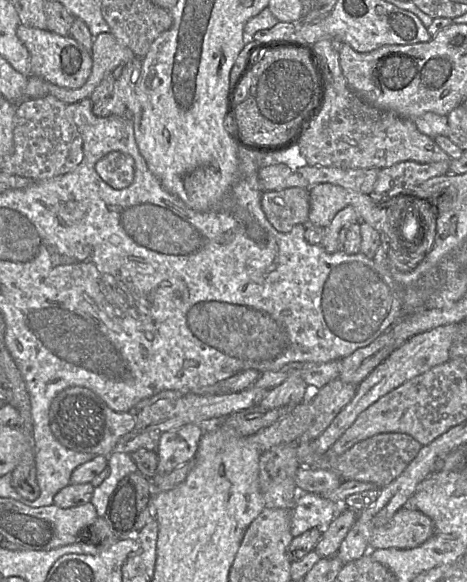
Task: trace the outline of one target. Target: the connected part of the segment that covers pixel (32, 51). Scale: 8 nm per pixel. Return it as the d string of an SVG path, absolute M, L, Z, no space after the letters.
M20 24L17 36L29 53L31 73L39 78L66 89L84 86L92 71L91 54L71 35L63 36L49 31Z

